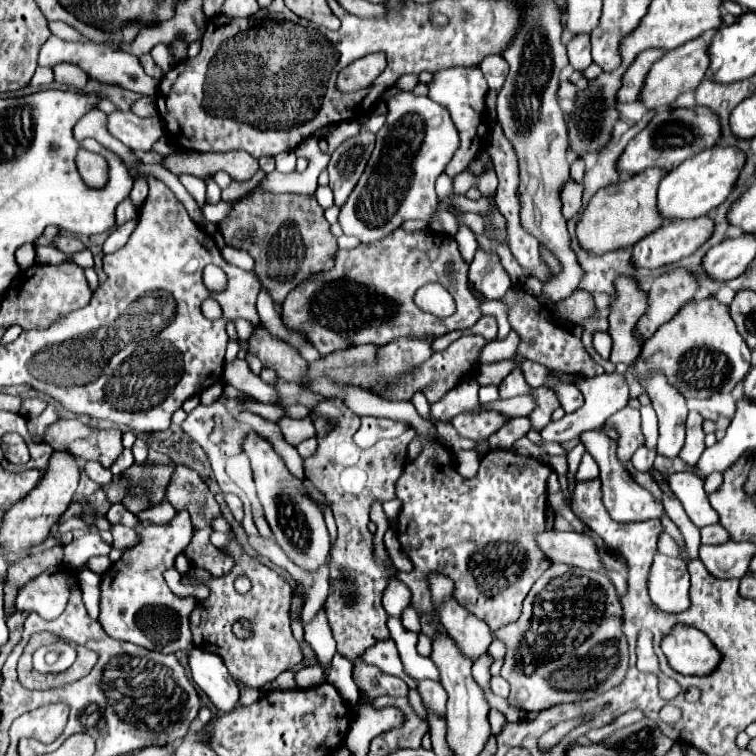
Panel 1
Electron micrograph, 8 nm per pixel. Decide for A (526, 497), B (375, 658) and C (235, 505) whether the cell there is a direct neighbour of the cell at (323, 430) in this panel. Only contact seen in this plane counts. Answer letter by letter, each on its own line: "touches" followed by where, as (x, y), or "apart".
A: touches (398, 478)
B: touches (379, 668)
C: apart

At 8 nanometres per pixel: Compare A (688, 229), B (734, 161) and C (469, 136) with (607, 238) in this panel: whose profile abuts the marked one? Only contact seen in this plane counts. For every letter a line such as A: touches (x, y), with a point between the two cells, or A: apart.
A: touches (646, 235)
B: touches (656, 199)
C: apart

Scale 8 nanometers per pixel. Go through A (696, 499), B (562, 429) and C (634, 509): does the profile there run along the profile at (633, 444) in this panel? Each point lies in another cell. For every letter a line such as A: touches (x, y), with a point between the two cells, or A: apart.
A: apart
B: touches (612, 415)
C: touches (616, 454)

